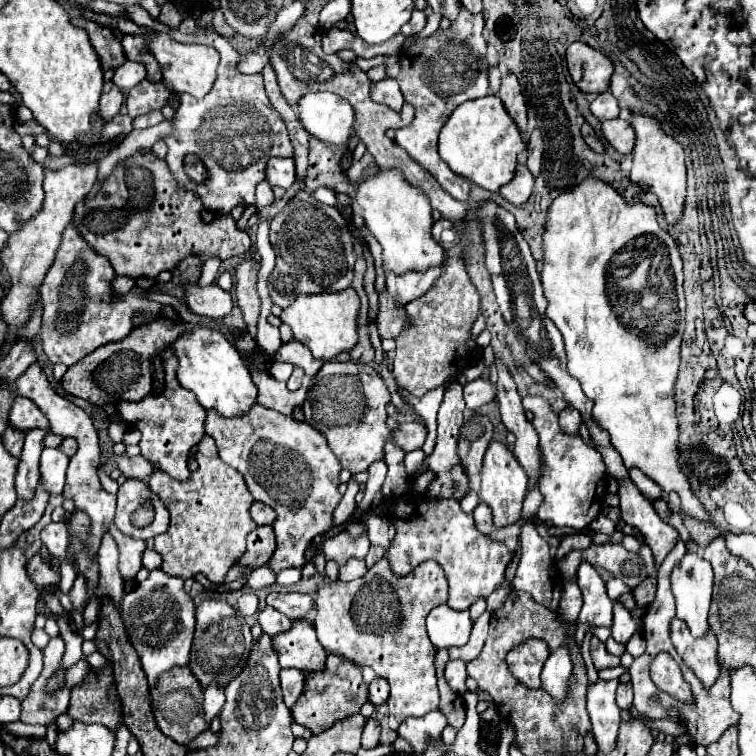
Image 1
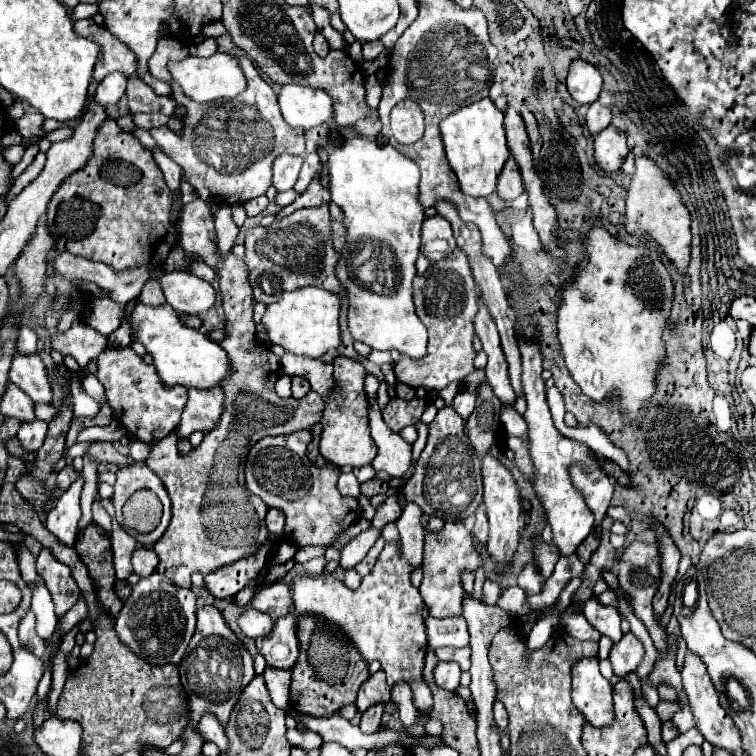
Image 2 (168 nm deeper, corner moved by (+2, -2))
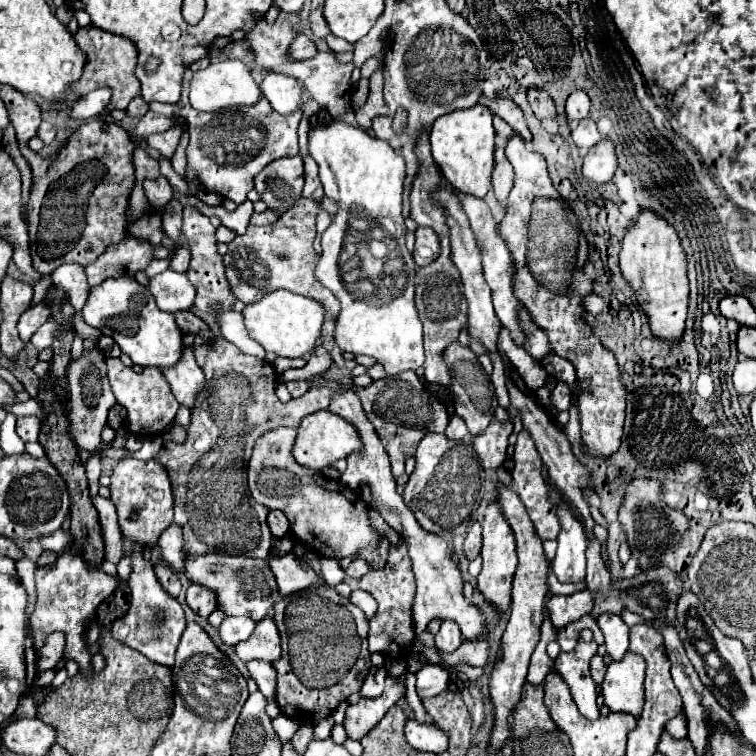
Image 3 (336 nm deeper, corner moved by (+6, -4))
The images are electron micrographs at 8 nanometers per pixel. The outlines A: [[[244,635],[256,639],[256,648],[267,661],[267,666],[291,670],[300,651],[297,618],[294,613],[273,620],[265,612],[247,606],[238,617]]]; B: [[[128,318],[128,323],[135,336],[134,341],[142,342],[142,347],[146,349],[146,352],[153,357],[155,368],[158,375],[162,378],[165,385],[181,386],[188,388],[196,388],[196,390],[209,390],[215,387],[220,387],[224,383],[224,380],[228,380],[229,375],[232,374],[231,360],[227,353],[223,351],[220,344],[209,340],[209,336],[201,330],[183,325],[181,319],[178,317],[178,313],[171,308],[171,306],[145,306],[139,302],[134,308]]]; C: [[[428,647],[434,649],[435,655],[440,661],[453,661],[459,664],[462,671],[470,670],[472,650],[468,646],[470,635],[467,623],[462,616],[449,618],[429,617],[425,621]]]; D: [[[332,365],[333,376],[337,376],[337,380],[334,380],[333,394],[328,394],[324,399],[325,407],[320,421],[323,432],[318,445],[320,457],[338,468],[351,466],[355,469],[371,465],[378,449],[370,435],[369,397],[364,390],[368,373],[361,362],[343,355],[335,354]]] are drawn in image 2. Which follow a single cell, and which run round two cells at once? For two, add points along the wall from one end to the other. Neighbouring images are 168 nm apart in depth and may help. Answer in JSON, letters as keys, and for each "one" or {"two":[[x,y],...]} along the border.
{"A":{"two":[[275,621],[266,635],[256,639]]},"B":"one","C":{"two":[[467,645],[458,648],[442,646],[434,649]]},"D":"one"}

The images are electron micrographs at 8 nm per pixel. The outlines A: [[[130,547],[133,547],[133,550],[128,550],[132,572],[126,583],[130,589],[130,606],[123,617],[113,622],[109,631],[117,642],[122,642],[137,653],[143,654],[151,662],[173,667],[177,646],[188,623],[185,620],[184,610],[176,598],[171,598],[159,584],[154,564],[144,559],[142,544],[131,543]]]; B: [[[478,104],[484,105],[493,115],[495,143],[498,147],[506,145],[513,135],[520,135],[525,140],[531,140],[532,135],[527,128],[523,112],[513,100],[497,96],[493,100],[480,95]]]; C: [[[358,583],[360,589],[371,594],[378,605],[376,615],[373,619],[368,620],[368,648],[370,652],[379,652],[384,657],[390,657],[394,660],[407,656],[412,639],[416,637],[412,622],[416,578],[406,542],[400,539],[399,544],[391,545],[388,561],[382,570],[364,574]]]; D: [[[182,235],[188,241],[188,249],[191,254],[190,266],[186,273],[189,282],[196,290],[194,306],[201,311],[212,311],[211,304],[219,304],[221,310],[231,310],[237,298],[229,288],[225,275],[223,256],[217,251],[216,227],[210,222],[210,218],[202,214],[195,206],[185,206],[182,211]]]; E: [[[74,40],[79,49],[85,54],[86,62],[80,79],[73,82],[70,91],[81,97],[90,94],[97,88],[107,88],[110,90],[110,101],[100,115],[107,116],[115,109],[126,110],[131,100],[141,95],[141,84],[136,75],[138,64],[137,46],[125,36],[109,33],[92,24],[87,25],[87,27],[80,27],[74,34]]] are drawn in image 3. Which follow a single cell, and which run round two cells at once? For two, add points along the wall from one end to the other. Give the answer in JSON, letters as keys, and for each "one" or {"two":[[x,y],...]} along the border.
{"A":"one","B":{"two":[[493,115],[498,115],[515,134]]},"C":"one","D":"one","E":"one"}

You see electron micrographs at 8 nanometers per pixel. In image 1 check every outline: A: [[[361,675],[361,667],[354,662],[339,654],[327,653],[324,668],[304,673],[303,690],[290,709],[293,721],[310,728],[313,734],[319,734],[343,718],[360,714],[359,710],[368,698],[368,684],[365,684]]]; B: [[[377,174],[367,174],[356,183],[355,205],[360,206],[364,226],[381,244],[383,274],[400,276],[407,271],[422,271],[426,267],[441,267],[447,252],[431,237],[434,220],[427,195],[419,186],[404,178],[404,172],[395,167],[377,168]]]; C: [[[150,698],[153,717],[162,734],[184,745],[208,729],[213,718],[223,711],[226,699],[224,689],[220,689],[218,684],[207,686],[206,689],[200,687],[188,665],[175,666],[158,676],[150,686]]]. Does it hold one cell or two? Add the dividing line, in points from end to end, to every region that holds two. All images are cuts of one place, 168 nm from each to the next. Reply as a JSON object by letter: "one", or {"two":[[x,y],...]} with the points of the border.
{"A":"one","B":"one","C":{"two":[[204,689],[202,710],[203,718],[208,724]]}}

